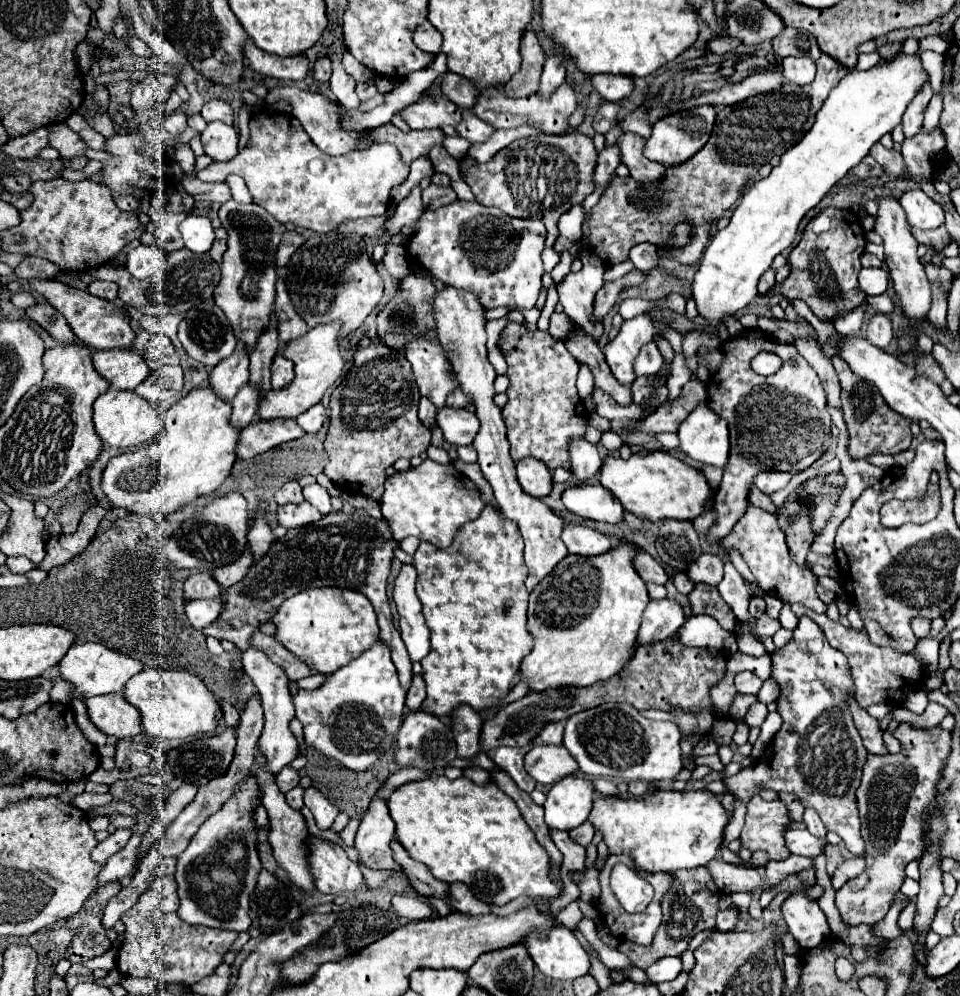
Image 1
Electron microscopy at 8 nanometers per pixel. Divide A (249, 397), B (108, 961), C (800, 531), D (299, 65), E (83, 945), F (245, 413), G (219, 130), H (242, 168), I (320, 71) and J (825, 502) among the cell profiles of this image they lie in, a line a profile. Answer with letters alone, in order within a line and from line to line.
A F
B
C
D
E
G
H
I
J

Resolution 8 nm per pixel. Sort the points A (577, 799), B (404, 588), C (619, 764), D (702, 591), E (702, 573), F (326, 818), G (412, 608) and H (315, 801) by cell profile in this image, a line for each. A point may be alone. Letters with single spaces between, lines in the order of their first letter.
A
B G
C
D
E
F H

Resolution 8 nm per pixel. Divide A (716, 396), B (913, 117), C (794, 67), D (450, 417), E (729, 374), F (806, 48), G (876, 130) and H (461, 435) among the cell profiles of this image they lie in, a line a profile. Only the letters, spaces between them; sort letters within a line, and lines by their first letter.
A E
B
C
D H
F
G

